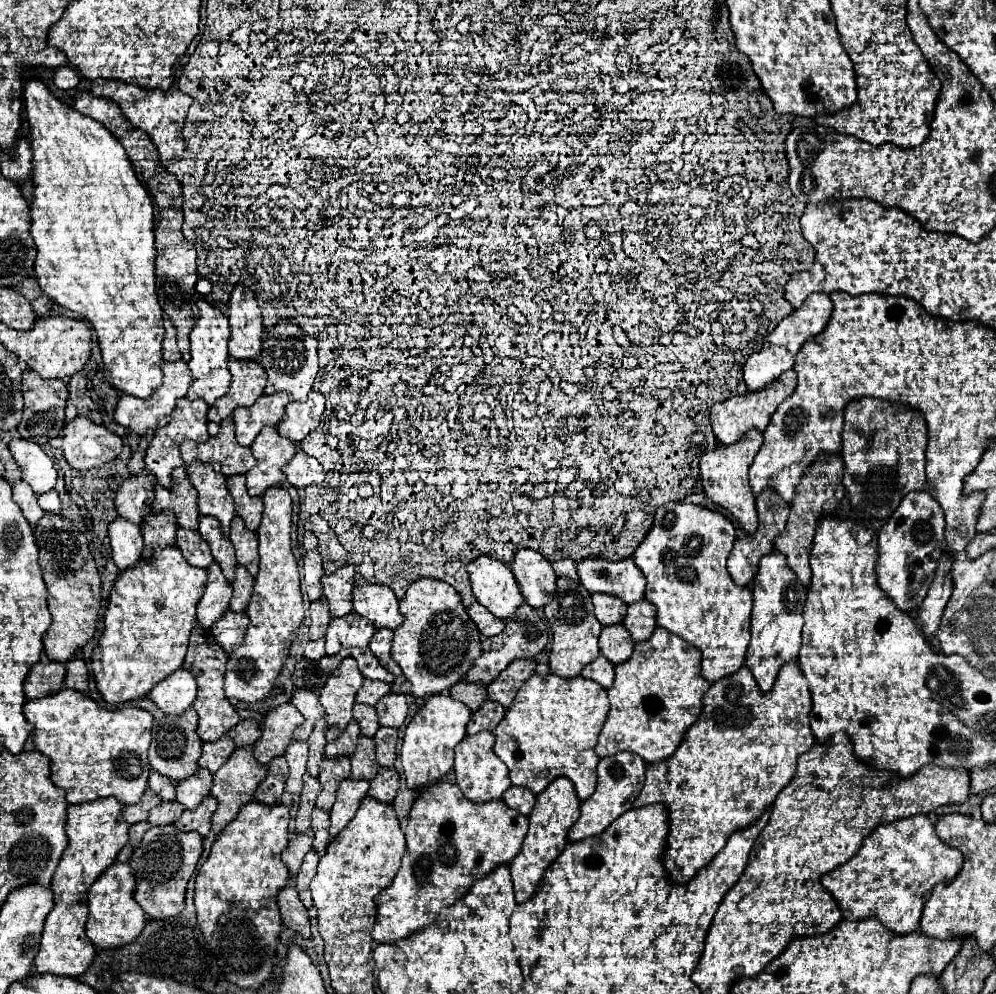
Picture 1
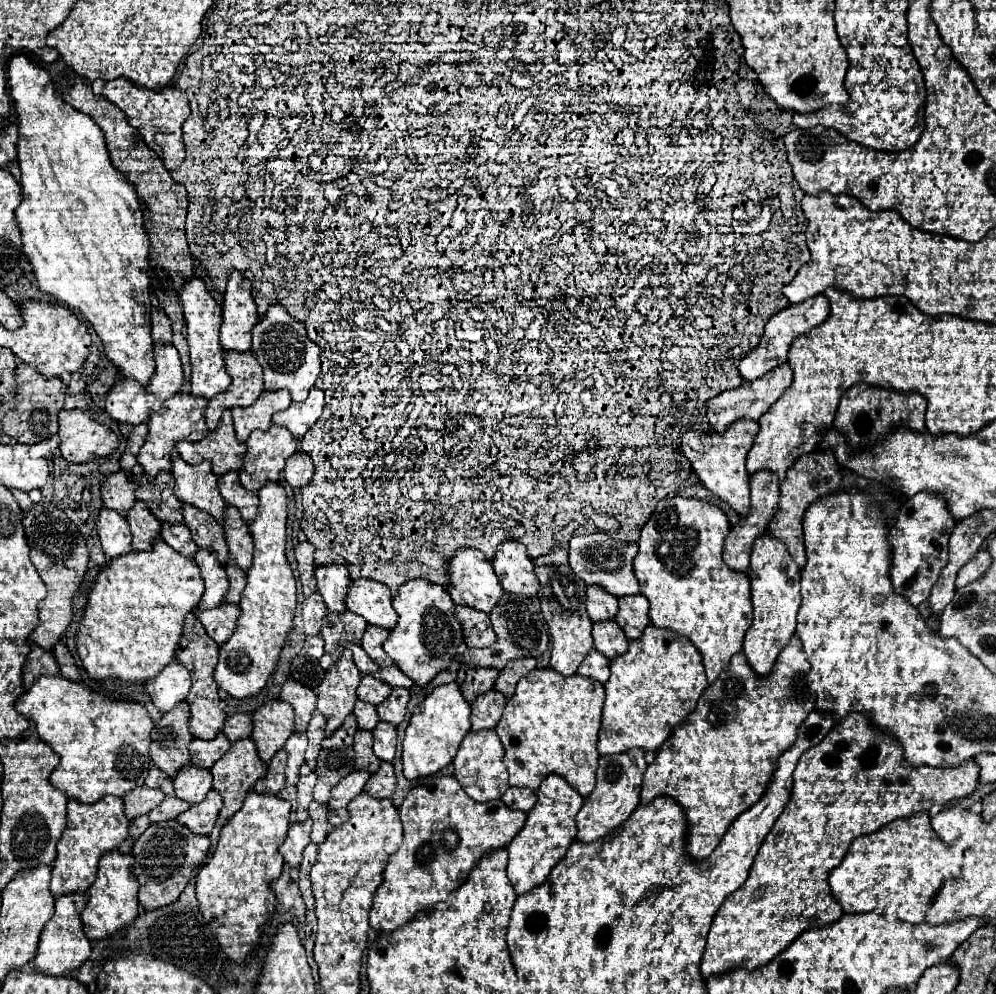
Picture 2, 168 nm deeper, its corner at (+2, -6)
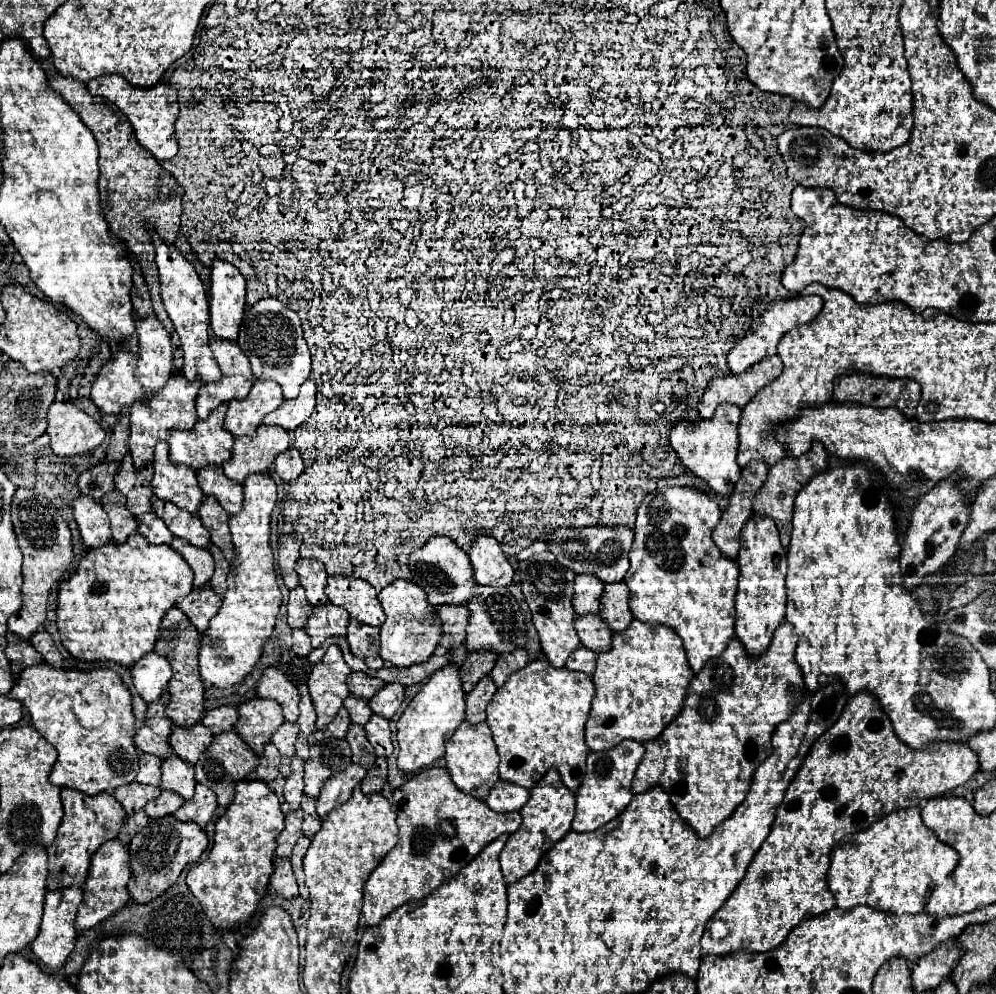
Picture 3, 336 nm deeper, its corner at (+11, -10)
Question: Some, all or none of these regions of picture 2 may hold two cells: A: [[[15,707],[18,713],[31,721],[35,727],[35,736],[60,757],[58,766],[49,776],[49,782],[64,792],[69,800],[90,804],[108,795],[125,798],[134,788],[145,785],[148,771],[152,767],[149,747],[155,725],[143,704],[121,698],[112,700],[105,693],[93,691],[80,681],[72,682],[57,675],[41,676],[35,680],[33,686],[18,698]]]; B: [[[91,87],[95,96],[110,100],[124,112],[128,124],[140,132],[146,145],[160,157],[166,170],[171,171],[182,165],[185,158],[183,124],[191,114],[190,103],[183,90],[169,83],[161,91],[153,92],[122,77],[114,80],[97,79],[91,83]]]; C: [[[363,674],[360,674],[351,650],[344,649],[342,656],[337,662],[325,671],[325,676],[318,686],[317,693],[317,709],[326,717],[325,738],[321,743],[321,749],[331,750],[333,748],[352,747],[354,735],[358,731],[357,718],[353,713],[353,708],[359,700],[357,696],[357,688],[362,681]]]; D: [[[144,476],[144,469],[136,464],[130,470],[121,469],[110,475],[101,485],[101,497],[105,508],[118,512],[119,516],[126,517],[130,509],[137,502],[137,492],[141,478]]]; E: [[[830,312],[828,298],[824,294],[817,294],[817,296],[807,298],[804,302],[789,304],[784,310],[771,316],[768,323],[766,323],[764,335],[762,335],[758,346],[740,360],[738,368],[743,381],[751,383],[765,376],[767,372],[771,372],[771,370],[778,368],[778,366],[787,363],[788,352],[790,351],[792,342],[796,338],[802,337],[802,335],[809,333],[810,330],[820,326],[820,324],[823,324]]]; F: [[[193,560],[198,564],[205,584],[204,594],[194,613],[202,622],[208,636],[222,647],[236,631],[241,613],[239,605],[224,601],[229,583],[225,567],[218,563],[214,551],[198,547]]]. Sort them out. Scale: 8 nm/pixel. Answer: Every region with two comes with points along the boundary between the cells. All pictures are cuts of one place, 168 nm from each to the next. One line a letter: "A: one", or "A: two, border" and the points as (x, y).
A: one
B: one
C: two, border (352, 713), (340, 725), (327, 737)
D: one
E: one
F: two, border (223, 601), (215, 607), (196, 610)

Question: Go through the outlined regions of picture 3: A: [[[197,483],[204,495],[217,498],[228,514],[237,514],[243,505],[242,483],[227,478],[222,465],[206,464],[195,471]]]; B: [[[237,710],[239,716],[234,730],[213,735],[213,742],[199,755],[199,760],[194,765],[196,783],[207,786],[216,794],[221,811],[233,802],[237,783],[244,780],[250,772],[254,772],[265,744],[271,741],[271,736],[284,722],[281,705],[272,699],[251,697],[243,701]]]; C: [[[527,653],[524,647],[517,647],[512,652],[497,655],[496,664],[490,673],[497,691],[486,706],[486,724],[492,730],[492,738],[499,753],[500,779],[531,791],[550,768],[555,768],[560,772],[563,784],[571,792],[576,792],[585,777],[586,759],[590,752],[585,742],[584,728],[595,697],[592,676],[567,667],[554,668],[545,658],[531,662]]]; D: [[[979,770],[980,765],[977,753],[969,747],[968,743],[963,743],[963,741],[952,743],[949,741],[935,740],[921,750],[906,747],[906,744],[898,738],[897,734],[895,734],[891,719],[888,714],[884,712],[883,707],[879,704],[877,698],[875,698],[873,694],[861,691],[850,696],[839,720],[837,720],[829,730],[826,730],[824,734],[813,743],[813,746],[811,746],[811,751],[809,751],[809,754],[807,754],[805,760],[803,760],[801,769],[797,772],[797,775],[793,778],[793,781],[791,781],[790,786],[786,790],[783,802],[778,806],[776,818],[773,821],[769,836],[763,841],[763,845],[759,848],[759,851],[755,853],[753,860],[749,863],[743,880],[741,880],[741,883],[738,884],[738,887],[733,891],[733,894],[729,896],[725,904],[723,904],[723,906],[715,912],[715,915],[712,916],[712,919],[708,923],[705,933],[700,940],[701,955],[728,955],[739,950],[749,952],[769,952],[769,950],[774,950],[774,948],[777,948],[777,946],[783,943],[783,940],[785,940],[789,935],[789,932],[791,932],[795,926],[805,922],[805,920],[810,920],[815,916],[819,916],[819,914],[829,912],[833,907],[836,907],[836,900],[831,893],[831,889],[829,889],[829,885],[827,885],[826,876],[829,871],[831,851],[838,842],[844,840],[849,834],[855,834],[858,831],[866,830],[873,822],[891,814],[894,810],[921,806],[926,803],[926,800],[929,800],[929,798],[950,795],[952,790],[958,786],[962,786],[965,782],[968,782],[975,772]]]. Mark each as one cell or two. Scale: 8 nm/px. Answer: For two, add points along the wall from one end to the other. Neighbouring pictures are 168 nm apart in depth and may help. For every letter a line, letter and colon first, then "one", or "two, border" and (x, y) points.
A: one
B: two, border (234, 728), (238, 735), (259, 755)
C: two, border (529, 662), (517, 669), (497, 688)
D: one

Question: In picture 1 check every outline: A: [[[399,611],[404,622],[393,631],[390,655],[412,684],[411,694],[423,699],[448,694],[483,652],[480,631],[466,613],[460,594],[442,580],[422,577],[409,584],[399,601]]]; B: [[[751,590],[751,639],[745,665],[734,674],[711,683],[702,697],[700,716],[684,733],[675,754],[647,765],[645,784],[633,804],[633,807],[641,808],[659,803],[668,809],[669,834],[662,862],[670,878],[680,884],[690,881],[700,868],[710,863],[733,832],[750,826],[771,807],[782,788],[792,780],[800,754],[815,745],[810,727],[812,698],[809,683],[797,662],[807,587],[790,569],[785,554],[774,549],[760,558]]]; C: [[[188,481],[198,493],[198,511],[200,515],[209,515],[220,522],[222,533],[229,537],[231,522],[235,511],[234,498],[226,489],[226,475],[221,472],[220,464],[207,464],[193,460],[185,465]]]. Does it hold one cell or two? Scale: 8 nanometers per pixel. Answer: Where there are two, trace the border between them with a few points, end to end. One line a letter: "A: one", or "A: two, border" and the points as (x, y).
A: one
B: two, border (796, 661), (788, 661), (767, 690), (757, 685), (745, 664)
C: one

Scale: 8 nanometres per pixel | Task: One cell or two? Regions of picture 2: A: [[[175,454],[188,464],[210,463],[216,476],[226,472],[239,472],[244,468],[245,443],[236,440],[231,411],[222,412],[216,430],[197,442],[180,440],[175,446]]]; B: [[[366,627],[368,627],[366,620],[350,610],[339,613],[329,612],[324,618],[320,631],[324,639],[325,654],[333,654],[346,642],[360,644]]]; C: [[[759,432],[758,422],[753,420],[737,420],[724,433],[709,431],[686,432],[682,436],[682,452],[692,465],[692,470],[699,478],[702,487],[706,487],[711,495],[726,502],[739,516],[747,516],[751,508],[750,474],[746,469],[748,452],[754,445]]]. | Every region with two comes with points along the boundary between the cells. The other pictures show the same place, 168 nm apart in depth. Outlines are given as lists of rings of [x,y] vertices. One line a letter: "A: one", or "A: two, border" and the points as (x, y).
A: one
B: one
C: one

